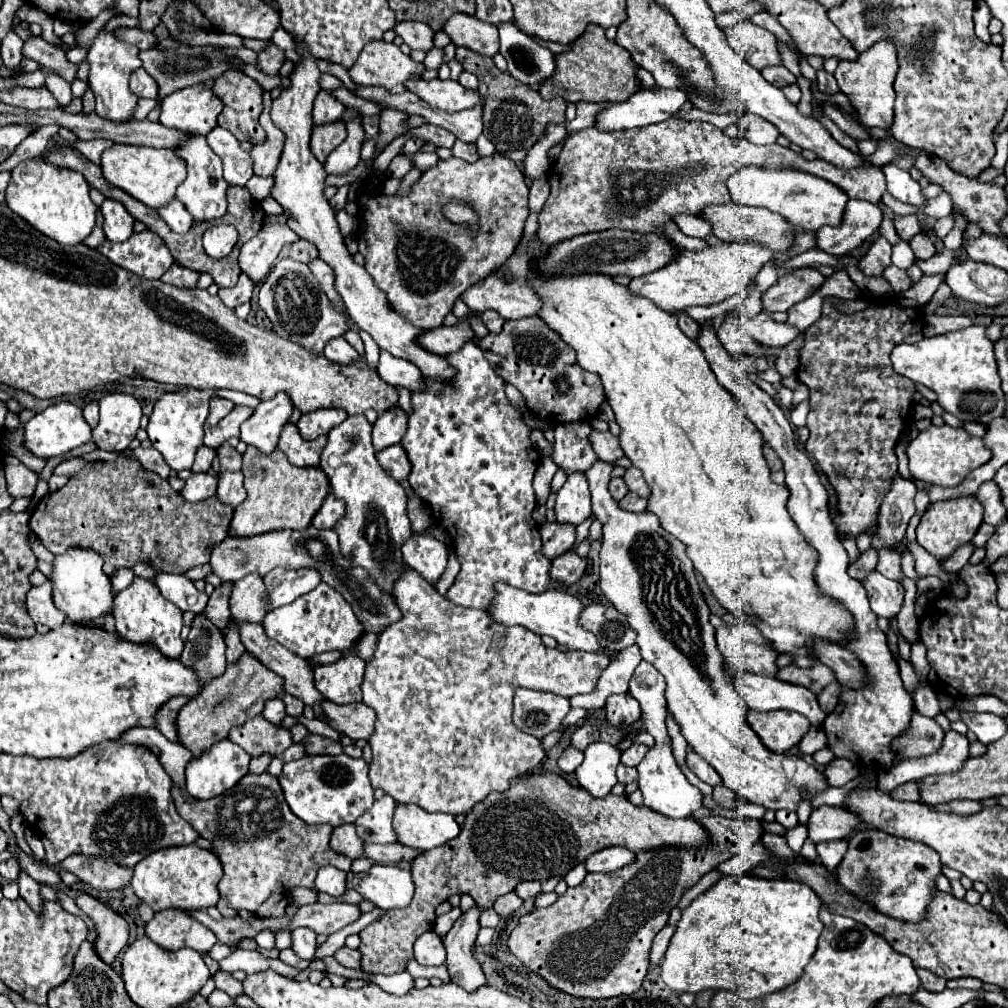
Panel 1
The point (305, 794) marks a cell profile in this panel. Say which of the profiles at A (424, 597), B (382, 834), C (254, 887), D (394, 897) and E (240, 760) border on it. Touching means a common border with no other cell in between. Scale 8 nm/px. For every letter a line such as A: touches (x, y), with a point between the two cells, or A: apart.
A: touches (369, 778)
B: touches (364, 811)
C: touches (293, 812)
D: apart
E: apart

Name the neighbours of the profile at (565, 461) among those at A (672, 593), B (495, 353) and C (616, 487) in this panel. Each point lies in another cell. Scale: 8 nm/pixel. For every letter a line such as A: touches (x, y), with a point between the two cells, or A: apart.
A: touches (591, 464)
B: touches (571, 422)
C: apart

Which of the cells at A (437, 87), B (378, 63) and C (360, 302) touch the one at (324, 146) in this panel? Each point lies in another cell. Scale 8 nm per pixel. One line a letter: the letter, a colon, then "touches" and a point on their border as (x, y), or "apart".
A: apart
B: apart
C: touches (310, 148)

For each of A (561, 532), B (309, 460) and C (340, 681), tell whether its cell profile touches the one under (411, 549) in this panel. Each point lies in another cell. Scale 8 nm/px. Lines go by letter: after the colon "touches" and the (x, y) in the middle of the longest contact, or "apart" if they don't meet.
A: apart
B: apart
C: apart

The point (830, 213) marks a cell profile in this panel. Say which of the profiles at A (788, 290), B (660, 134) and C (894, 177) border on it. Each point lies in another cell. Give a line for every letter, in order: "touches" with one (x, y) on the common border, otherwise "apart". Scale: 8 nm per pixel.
A: apart
B: touches (786, 166)
C: apart

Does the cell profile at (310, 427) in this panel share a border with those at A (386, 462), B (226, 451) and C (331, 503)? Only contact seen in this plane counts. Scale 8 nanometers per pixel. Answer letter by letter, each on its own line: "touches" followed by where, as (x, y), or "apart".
A: apart
B: apart
C: apart

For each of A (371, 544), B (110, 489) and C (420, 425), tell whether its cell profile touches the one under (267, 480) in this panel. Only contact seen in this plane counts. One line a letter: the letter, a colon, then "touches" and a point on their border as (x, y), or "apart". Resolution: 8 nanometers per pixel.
A: touches (326, 477)
B: touches (230, 521)
C: apart

